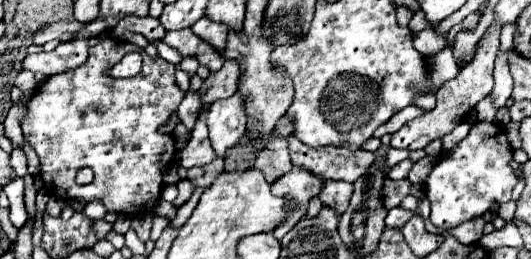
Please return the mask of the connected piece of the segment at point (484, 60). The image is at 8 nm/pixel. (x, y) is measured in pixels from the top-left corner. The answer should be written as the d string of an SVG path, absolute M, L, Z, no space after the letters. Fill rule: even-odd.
M492 21L490 27L486 29L486 33L482 35L482 39L478 41L476 45L476 53L472 57L470 63L466 63L462 69L460 69L460 75L446 81L438 91L436 91L436 107L432 111L428 111L426 115L418 117L418 119L412 119L408 121L400 131L393 133L393 147L397 149L408 149L408 151L414 151L414 149L424 149L430 141L434 139L440 139L444 137L446 133L450 133L458 123L464 121L466 113L474 109L474 105L492 91L492 85L494 85L494 79L492 79L492 69L494 69L494 59L496 59L496 53L498 53L498 47L500 47L500 23L498 21Z

